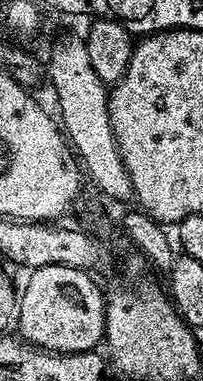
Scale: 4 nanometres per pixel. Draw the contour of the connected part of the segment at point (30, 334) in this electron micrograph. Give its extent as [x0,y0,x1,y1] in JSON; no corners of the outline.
[17,265,107,355]

